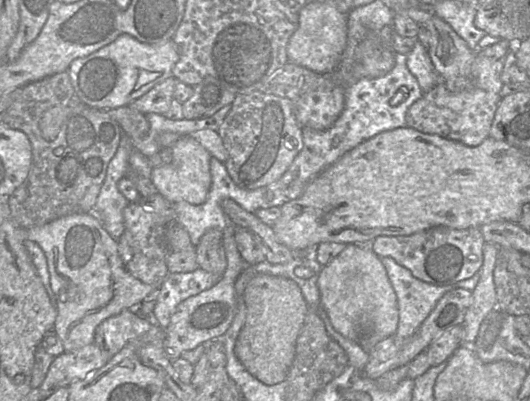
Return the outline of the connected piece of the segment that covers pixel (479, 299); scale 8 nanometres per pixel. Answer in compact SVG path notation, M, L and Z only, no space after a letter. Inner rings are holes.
M485 242L483 264L478 273L479 282L472 290L473 301L461 324L464 329L464 342L475 343L481 324L492 313L499 313L493 271L497 262L499 248Z

